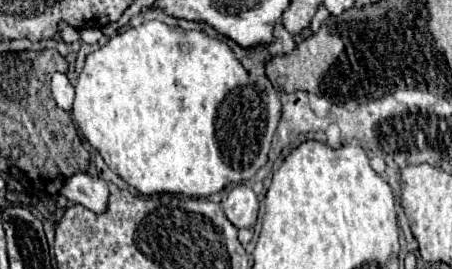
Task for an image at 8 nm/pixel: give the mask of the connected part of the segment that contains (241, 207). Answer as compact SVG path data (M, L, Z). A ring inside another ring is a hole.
M235 185L227 199L221 203L225 217L235 225L235 227L253 227L257 221L257 211L259 211L259 201L247 185Z

